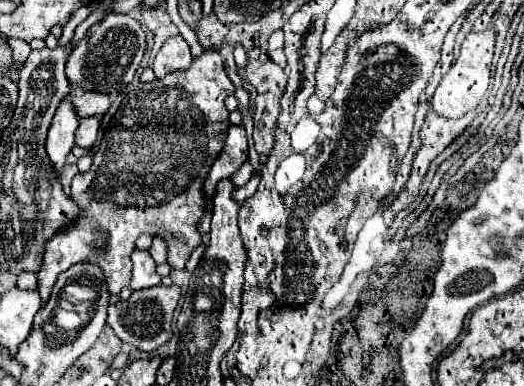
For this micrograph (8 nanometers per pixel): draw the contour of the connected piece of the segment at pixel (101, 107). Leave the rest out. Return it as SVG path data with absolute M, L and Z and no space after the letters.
M74 86L72 92L68 94L68 98L72 100L76 114L80 118L88 118L88 116L104 116L110 108L110 98L106 94L100 92L90 92L84 88Z

